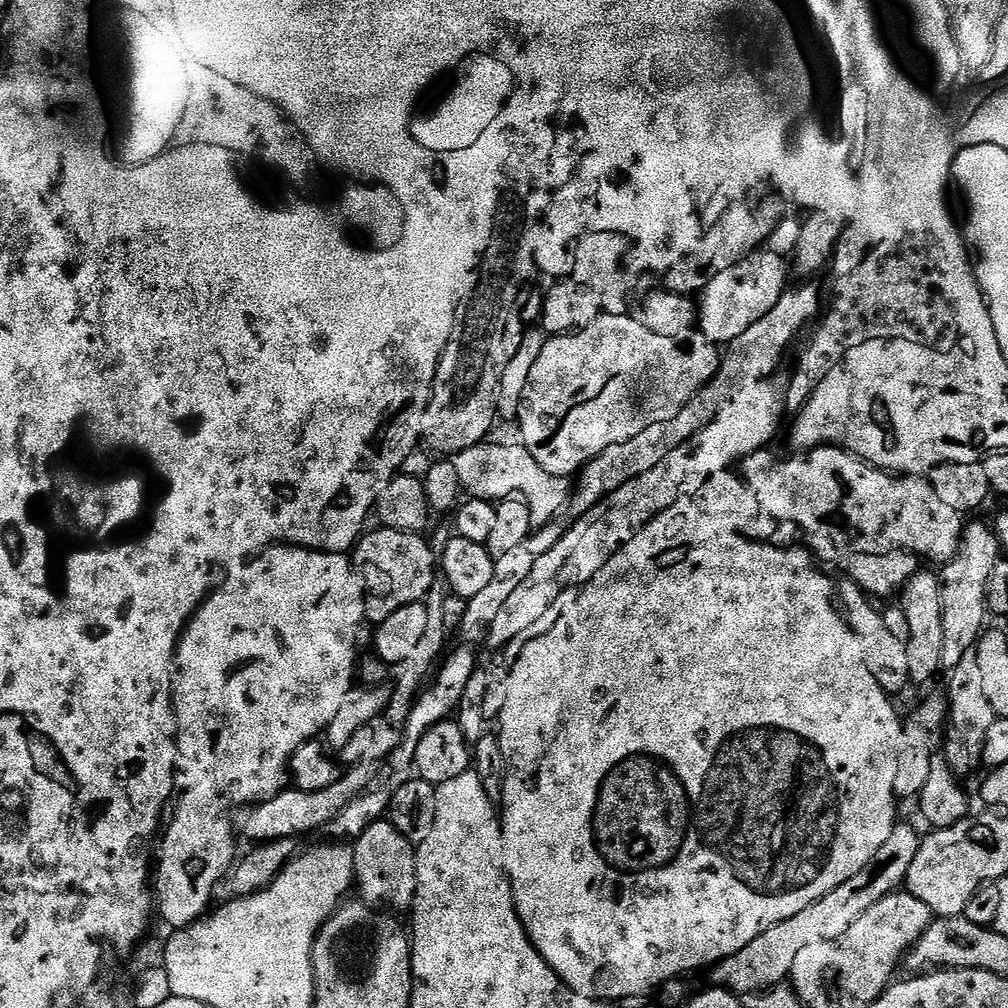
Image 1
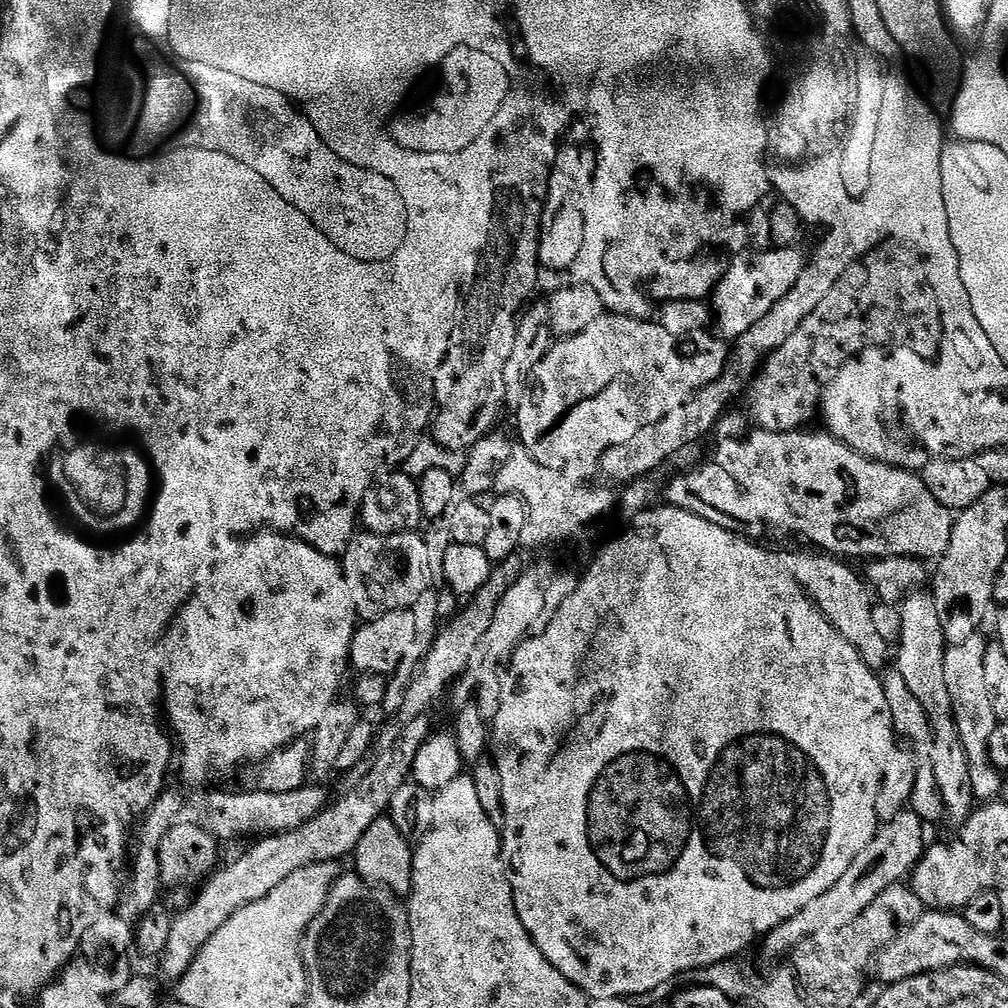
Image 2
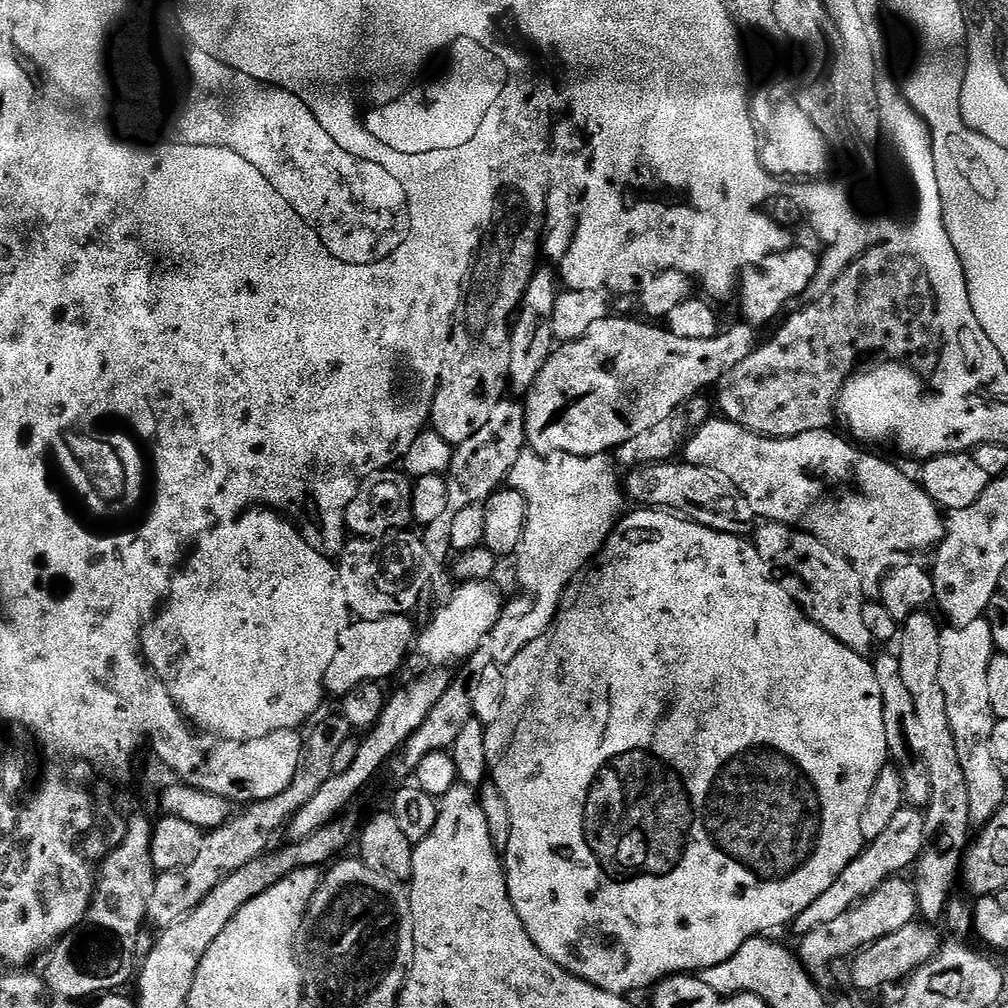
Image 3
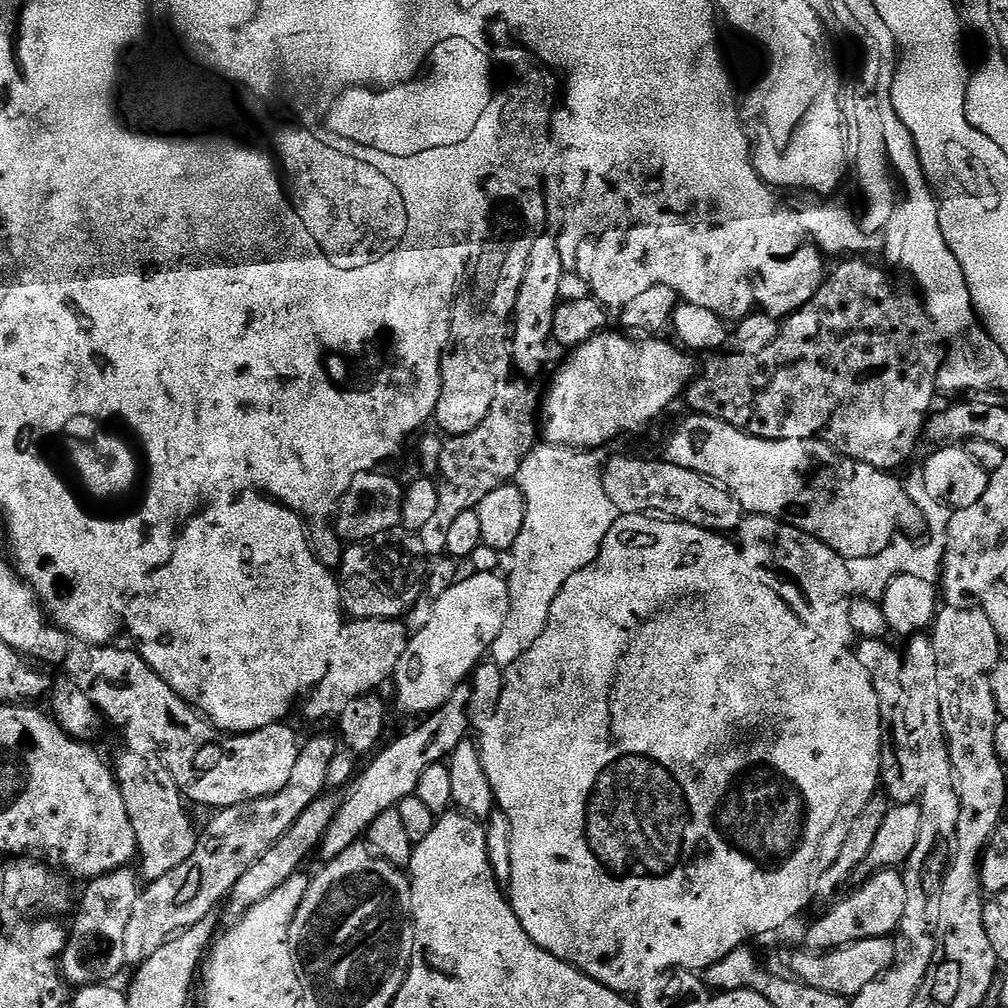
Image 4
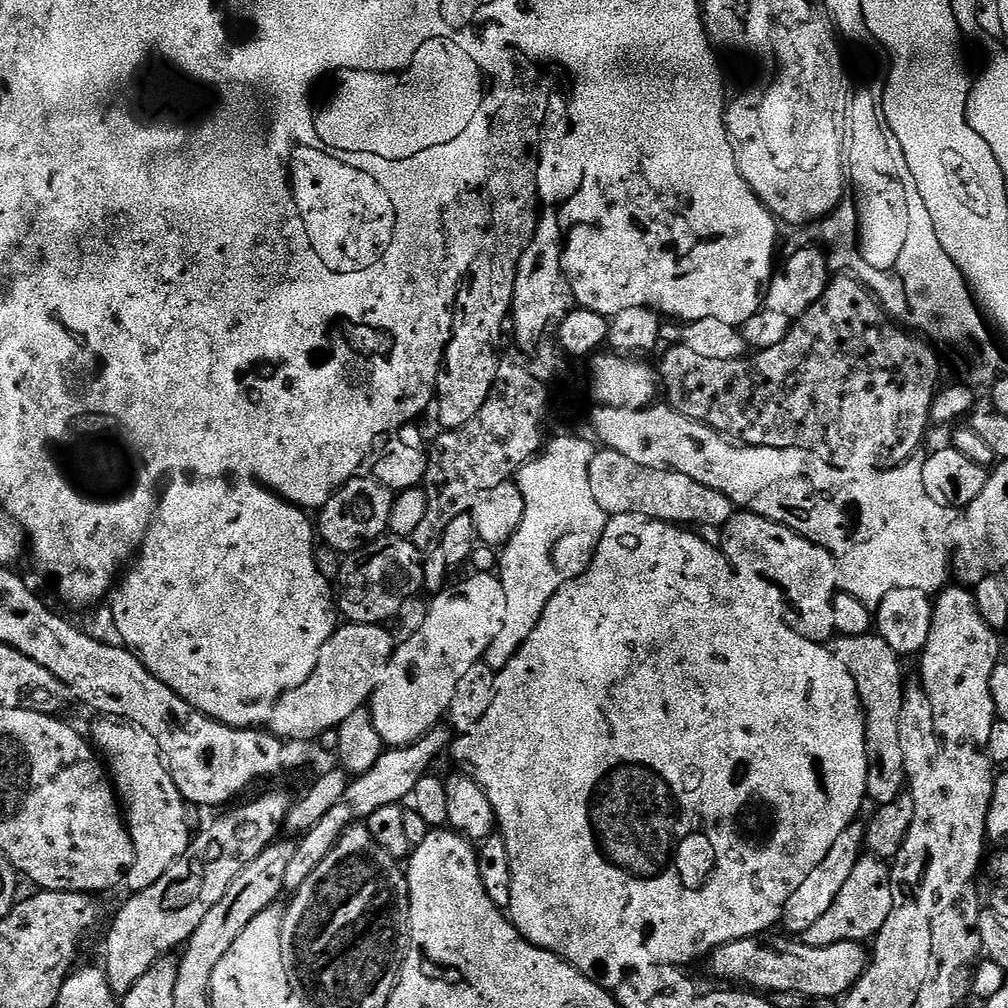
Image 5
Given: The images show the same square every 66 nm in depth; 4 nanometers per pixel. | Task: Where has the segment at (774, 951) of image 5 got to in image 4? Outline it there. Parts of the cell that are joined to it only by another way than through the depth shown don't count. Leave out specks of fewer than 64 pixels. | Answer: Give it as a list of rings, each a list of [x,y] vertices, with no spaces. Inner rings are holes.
[[[875,936],[859,940],[853,944],[844,944],[840,948],[831,948],[828,952],[803,950],[804,952],[784,952],[780,960],[785,964],[787,975],[797,979],[801,984],[814,986],[814,990],[833,992],[845,998],[856,996],[874,978],[890,968],[896,961],[898,944],[895,939]]]

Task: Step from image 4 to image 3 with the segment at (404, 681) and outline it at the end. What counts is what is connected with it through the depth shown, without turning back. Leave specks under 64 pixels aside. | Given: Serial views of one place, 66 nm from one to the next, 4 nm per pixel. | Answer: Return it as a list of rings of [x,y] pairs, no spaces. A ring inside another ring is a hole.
[[[490,580],[461,583],[440,612],[436,614],[416,640],[416,654],[430,668],[448,668],[450,664],[460,664],[469,658],[475,650],[487,641],[488,634],[501,620],[504,601],[499,590]]]

